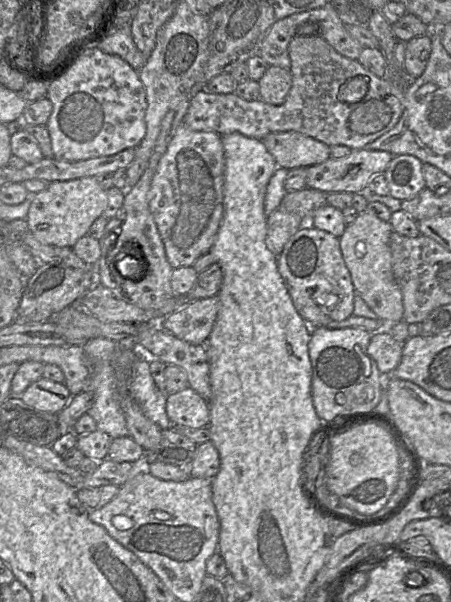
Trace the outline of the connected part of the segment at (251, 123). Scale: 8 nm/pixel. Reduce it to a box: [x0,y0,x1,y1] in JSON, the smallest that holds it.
[182,33,404,149]

